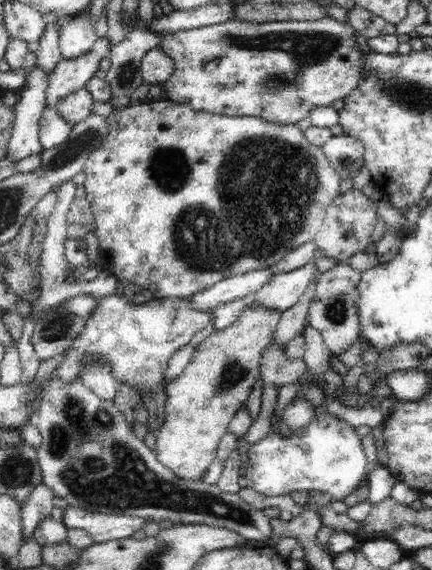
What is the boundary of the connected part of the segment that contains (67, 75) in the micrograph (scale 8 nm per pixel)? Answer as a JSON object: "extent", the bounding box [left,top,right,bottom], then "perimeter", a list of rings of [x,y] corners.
{"extent":[45,34,112,109],"perimeter":[[[107,34],[96,38],[94,46],[82,56],[63,58],[49,74],[47,89],[45,90],[46,105],[50,109],[57,109],[57,105],[76,89],[85,86],[86,82],[96,74],[99,62],[108,56],[112,48]]]}

